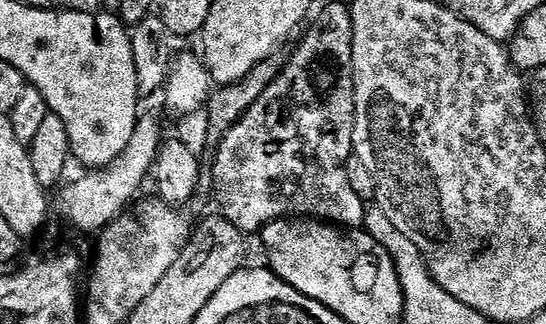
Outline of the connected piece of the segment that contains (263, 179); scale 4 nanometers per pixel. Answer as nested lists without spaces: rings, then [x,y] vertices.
[[[292,64],[288,69],[281,71],[276,79],[272,81],[272,85],[266,89],[263,96],[258,98],[258,102],[254,102],[254,106],[250,106],[250,110],[246,110],[244,117],[239,120],[223,140],[219,143],[220,150],[216,154],[216,162],[210,169],[210,175],[214,181],[215,199],[220,199],[220,208],[223,219],[229,224],[234,225],[241,234],[259,233],[267,224],[273,224],[276,220],[285,218],[315,218],[321,222],[327,222],[333,226],[343,226],[348,230],[360,230],[366,224],[366,202],[362,198],[358,198],[358,194],[354,194],[354,189],[350,186],[350,178],[348,177],[348,159],[354,154],[352,147],[352,139],[354,138],[354,122],[356,121],[356,92],[352,89],[352,77],[345,74],[340,81],[332,88],[332,93],[325,100],[320,100],[320,96],[316,93],[316,88],[312,85],[312,76],[308,72],[304,72],[304,68],[300,64]]]

